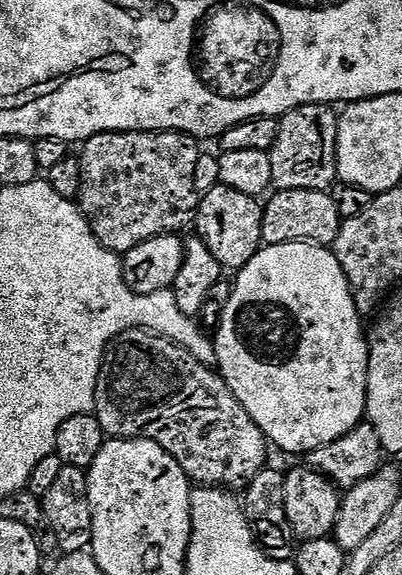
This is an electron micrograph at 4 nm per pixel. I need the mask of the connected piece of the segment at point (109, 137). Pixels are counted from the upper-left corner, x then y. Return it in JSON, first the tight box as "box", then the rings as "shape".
{"box":[78,132,201,254],"shape":[[[102,132],[89,138],[78,153],[80,164],[79,211],[89,222],[97,242],[110,252],[125,254],[149,238],[182,233],[199,211],[201,193],[195,189],[193,173],[201,154],[196,137],[183,132]]]}

